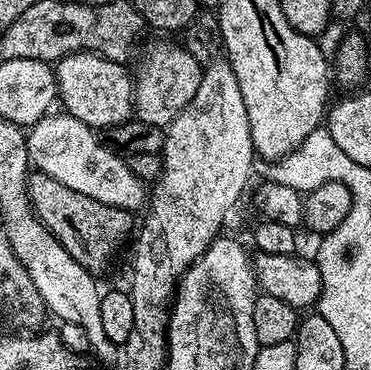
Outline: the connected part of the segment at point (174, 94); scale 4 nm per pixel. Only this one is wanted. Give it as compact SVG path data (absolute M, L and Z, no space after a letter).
M179 41L156 42L134 66L134 114L139 121L167 127L194 100L204 71L202 63Z

